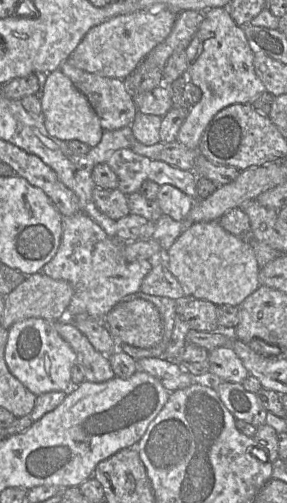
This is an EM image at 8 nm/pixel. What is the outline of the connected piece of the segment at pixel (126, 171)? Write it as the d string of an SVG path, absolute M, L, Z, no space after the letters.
M123 148L114 151L107 159L106 164L118 177L117 188L127 196L131 193L138 192L144 181L153 181L159 186L166 184L172 185L181 190L186 195L190 196L192 199L194 199L194 201L203 200L198 199L197 197L197 176L193 171L181 170L163 161L152 160L148 157L133 152L130 148Z

